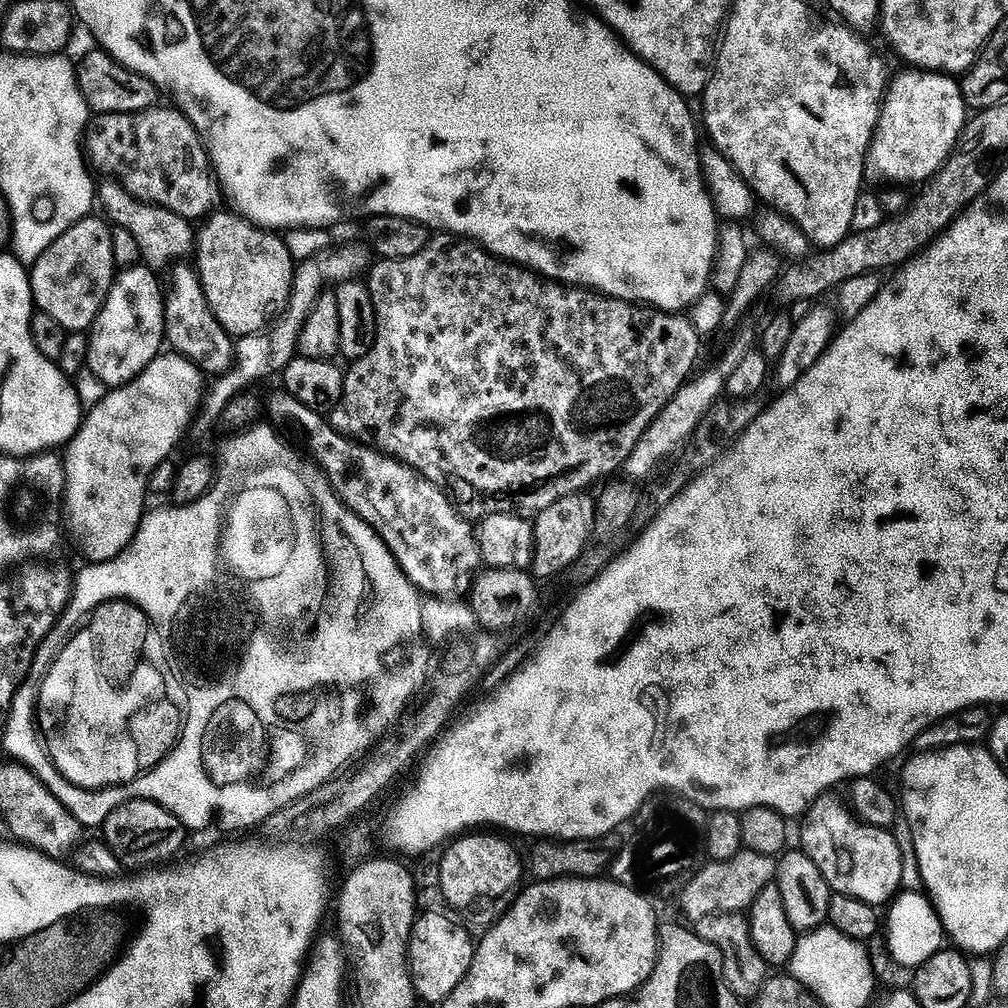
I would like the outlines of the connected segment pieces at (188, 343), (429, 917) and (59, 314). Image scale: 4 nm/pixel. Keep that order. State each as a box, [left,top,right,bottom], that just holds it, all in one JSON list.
[[164,272,234,378],[408,911,476,1005],[30,215,118,334]]

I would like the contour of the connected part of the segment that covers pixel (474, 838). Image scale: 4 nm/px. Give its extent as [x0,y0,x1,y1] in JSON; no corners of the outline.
[439,834,526,908]

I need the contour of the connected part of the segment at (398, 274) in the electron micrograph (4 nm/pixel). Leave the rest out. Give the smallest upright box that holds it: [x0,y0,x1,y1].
[330,234,702,494]

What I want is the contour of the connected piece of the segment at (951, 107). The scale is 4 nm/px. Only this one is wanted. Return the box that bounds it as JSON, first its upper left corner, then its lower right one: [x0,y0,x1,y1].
[867,70,964,186]

